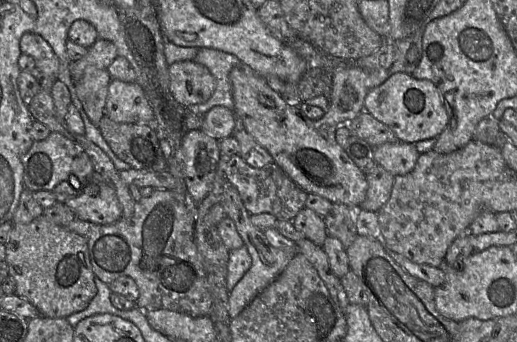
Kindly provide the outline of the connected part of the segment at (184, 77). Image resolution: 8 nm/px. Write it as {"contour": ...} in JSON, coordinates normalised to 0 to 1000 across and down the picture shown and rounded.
{"contour":[[[375,175],[344,178],[325,193],[329,266],[358,313],[398,298],[416,263],[416,228]]]}

